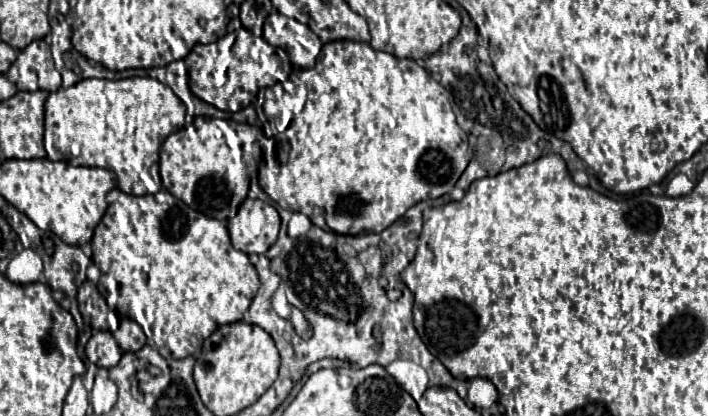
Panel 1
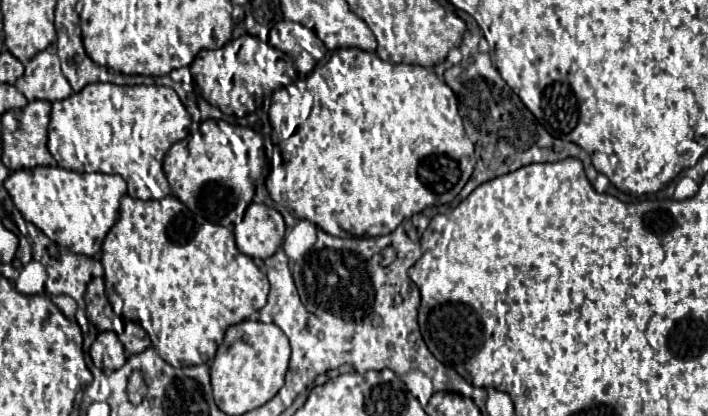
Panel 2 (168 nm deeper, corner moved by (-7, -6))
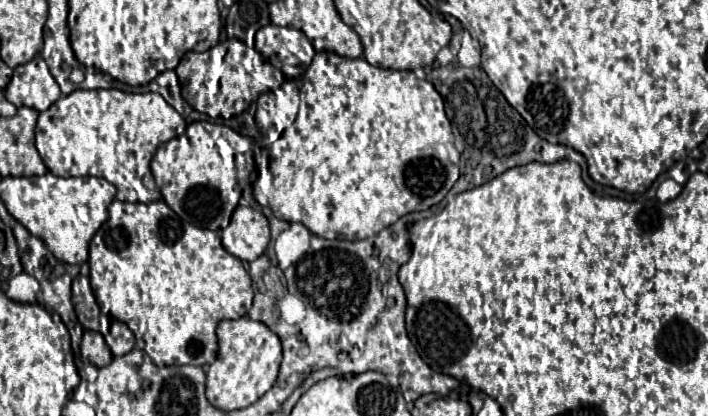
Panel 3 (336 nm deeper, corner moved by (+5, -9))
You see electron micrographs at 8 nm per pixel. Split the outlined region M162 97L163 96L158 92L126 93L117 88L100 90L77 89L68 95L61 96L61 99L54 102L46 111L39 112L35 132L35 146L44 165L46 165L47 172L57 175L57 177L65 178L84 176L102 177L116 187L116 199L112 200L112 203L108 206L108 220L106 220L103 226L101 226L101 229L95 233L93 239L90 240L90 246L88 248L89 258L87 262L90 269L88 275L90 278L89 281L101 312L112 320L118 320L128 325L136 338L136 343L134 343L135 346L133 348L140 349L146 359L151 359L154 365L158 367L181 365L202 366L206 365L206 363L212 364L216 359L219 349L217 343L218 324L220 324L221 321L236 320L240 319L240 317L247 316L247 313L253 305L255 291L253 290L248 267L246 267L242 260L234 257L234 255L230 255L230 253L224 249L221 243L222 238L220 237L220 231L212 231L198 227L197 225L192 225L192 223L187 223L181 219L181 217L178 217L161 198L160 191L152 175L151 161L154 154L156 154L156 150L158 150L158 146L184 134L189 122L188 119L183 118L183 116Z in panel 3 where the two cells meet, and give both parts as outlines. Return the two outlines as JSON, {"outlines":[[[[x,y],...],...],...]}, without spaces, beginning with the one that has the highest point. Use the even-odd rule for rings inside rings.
{"outlines":[[[[117,88],[77,89],[61,96],[46,111],[39,112],[35,146],[47,172],[57,177],[102,177],[116,187],[116,200],[127,203],[151,203],[161,198],[152,175],[151,161],[158,146],[184,134],[188,119],[171,107],[160,93],[126,93]]],[[[160,198],[159,201],[153,201],[151,203],[127,203],[123,201],[112,200],[110,206],[108,206],[108,220],[101,226],[101,229],[95,233],[92,240],[90,240],[89,246],[89,281],[92,285],[92,291],[94,291],[94,297],[100,307],[101,312],[107,315],[112,320],[118,320],[125,325],[128,325],[132,333],[136,338],[134,343],[134,349],[138,348],[142,351],[147,358],[154,362],[154,365],[158,367],[168,366],[181,366],[192,365],[202,366],[212,364],[217,356],[219,349],[217,343],[217,328],[221,321],[236,320],[240,317],[247,316],[253,305],[253,297],[255,291],[253,290],[252,279],[249,275],[248,267],[242,260],[230,255],[226,249],[224,249],[221,243],[220,231],[212,231],[187,223],[181,217],[178,217],[176,213]]]]}

